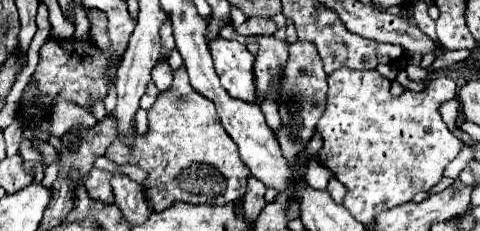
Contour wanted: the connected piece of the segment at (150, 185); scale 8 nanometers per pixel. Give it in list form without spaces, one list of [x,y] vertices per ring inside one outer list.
[[[184,66],[174,70],[172,86],[160,92],[154,106],[148,110],[148,132],[144,136],[136,134],[136,140],[132,146],[124,146],[124,142],[118,136],[108,146],[108,152],[104,154],[104,158],[114,162],[116,166],[134,164],[148,174],[146,180],[142,182],[142,190],[152,210],[164,210],[176,200],[184,200],[188,204],[218,204],[218,206],[236,202],[244,196],[246,178],[250,176],[248,166],[238,156],[238,148],[234,140],[228,136],[228,132],[224,132],[220,118],[216,116],[216,108],[212,108],[212,100],[200,96],[200,92],[196,92],[190,86]]]

